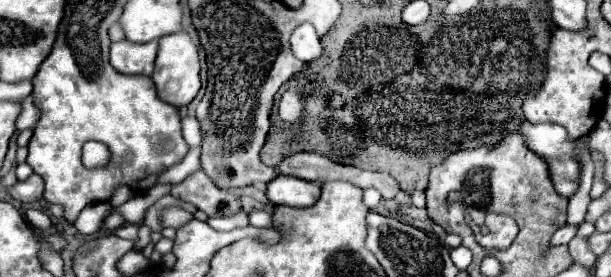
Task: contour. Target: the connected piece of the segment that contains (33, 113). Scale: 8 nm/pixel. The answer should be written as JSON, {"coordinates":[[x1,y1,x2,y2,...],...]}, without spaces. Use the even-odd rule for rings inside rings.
{"coordinates":[[26,96,26,100,24,100,22,104,24,104,24,106,22,106,22,114,20,114,18,122,16,122,16,128,18,128,18,130,26,130,26,128,32,130,32,128,36,126,36,120,40,118,40,110,36,108,32,96]]}

